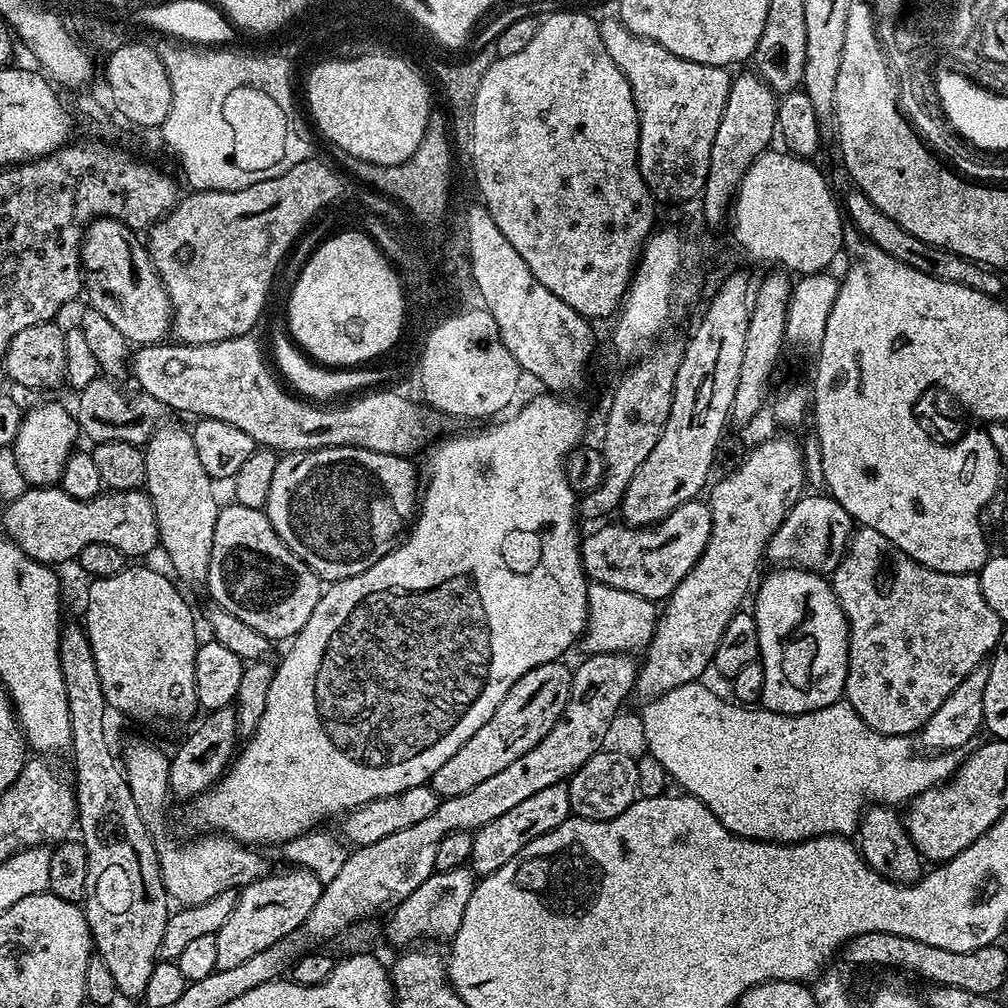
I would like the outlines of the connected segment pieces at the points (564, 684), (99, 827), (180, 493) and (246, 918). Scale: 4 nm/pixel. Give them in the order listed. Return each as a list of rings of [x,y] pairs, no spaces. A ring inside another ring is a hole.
[[[551,660],[545,664],[539,664],[534,670],[522,674],[514,686],[498,702],[494,714],[458,750],[458,754],[453,754],[434,770],[430,786],[436,791],[437,797],[447,798],[466,794],[466,790],[474,790],[478,782],[486,782],[493,774],[498,774],[498,770],[506,770],[510,762],[518,762],[526,750],[538,746],[546,734],[560,721],[560,716],[566,710],[566,702],[570,698],[572,689],[573,669],[567,668],[560,660]]]
[[[65,623],[60,629],[60,645],[58,646],[58,658],[60,659],[60,669],[62,670],[62,682],[66,682],[66,702],[70,706],[70,730],[72,731],[72,764],[76,767],[76,780],[74,776],[74,791],[76,793],[76,819],[78,821],[78,836],[86,846],[86,858],[88,859],[88,869],[86,870],[86,896],[82,901],[84,917],[88,923],[88,929],[92,935],[92,947],[95,955],[102,962],[106,962],[106,967],[110,969],[110,975],[114,978],[114,986],[121,997],[136,996],[143,997],[146,990],[146,982],[150,982],[150,970],[158,963],[160,947],[162,946],[162,934],[166,934],[166,922],[170,915],[170,897],[163,886],[163,878],[159,868],[159,856],[154,850],[154,843],[150,840],[150,835],[146,832],[146,822],[138,814],[138,806],[134,806],[134,794],[130,794],[130,786],[124,777],[124,769],[118,763],[118,756],[112,753],[112,748],[108,745],[108,732],[104,729],[104,712],[106,705],[102,694],[102,682],[98,678],[98,666],[94,666],[94,650],[88,641],[88,633],[84,630],[83,623]]]
[[[165,422],[156,429],[144,448],[146,478],[144,488],[152,499],[160,535],[159,547],[164,548],[177,581],[203,585],[210,570],[210,550],[214,550],[214,526],[222,507],[216,501],[216,488],[212,476],[206,474],[191,431],[180,424]]]
[[[296,866],[288,871],[292,872],[273,871],[271,875],[239,889],[234,910],[230,918],[226,918],[226,926],[215,935],[219,971],[242,966],[246,958],[254,958],[254,954],[274,946],[274,942],[282,937],[303,929],[310,910],[314,910],[314,902],[318,902],[322,885],[310,868]]]

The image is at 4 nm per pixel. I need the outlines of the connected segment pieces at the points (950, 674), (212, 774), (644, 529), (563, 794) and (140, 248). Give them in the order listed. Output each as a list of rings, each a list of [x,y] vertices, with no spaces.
[[[860,526],[853,531],[844,557],[838,562],[836,569],[830,573],[830,583],[845,618],[848,620],[849,666],[843,699],[868,723],[870,728],[884,736],[908,736],[919,733],[924,723],[930,718],[930,714],[934,714],[934,710],[938,710],[938,706],[942,706],[942,702],[950,698],[954,686],[958,686],[958,682],[965,680],[974,669],[981,667],[1000,642],[1002,621],[998,614],[994,614],[994,610],[990,610],[990,602],[982,598],[979,575],[967,572],[950,574],[930,570],[925,564],[920,564],[914,558],[910,558],[900,547],[891,544],[885,536],[878,534],[878,530],[873,528]]]
[[[229,706],[213,712],[204,712],[201,720],[192,728],[192,733],[180,744],[180,749],[170,756],[170,778],[168,787],[180,796],[195,798],[212,787],[224,775],[229,764],[234,759],[238,748],[238,722],[236,709]]]
[[[689,502],[670,513],[655,526],[629,526],[604,522],[580,542],[584,575],[593,584],[614,586],[653,602],[667,601],[672,591],[690,574],[694,562],[702,558],[704,544],[710,542],[712,510],[704,502]]]
[[[567,783],[546,786],[546,790],[538,790],[538,794],[530,794],[518,806],[506,810],[494,822],[486,822],[486,826],[477,828],[472,838],[472,858],[470,867],[477,877],[483,878],[502,870],[518,850],[522,850],[534,838],[554,830],[564,820],[569,819],[572,807],[570,806],[570,794]]]
[[[108,216],[93,220],[85,228],[84,243],[80,246],[84,288],[95,312],[106,314],[106,319],[133,345],[159,344],[172,327],[172,303],[145,241],[136,236],[139,235],[120,220]]]

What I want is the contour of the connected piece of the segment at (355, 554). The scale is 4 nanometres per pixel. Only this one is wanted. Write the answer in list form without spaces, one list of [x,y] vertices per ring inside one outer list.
[[[319,448],[313,452],[290,452],[281,455],[275,466],[274,479],[270,482],[270,494],[266,505],[268,521],[272,523],[278,538],[282,538],[284,545],[299,560],[306,562],[306,566],[310,566],[310,570],[314,570],[314,574],[320,577],[321,581],[335,582],[362,574],[366,570],[370,570],[370,566],[374,566],[374,562],[378,562],[386,553],[396,547],[417,515],[418,484],[416,488],[416,468],[412,463],[411,459],[402,456],[378,454],[374,450],[366,450],[365,448]]]

